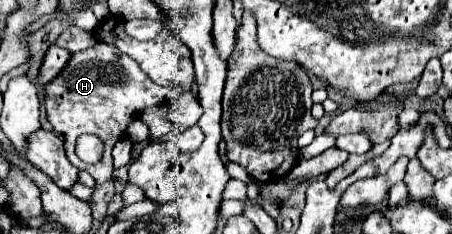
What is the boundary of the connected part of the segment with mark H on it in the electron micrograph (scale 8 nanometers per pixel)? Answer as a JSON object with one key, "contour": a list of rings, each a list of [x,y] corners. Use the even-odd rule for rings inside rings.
{"contour":[[[96,44],[82,52],[74,52],[62,72],[44,86],[44,106],[46,118],[52,124],[54,132],[64,138],[66,155],[72,165],[79,170],[86,170],[96,178],[96,184],[104,184],[112,178],[112,148],[118,140],[126,138],[126,128],[140,118],[142,110],[148,106],[158,106],[164,102],[178,100],[184,90],[178,86],[158,86],[148,74],[136,66],[126,54],[108,44]],[[80,134],[96,134],[104,140],[104,156],[98,164],[86,164],[76,156],[74,146]]]}

